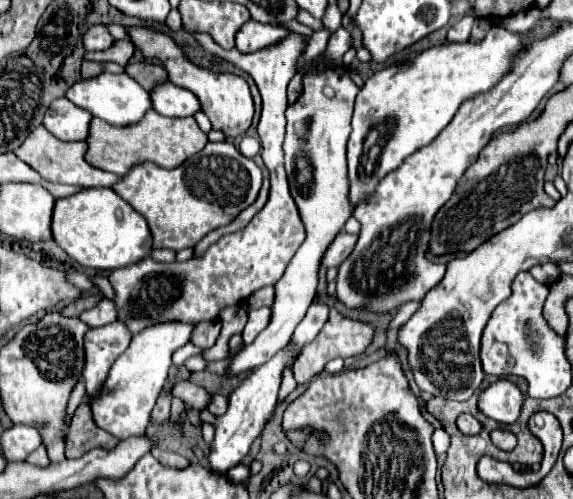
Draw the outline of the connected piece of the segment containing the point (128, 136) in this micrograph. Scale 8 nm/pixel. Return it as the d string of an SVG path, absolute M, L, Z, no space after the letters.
M150 111L138 123L126 127L114 127L98 117L92 117L86 143L88 151L84 157L92 167L124 175L132 165L142 161L152 161L160 167L172 169L184 163L190 155L198 153L208 143L208 137L198 127L194 117L164 117L156 111Z

